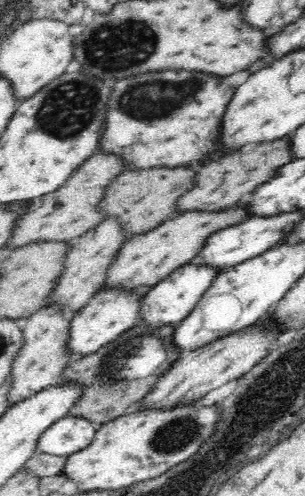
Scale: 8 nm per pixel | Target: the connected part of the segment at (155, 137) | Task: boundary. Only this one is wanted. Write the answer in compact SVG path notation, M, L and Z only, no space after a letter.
M165 70L138 74L131 78L116 80L111 84L107 112L105 112L104 126L101 137L94 153L117 155L123 161L123 170L150 169L155 167L183 167L197 164L197 160L213 152L217 144L217 136L222 130L221 118L229 100L233 98L233 88L224 77L213 74L197 73L193 71Z

